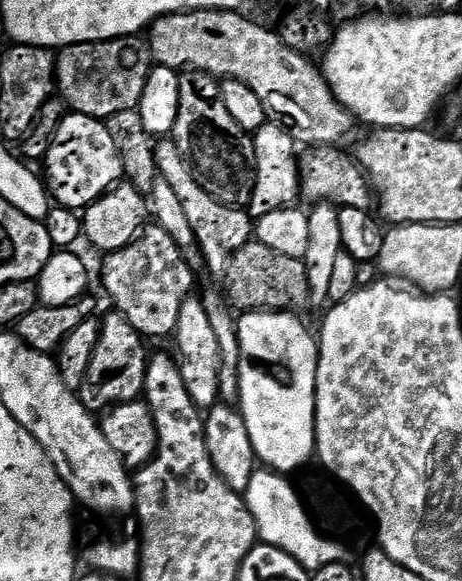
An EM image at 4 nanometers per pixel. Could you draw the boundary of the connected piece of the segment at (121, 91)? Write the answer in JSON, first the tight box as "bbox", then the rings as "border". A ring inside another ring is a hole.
{"bbox":[56,37,155,120],"border":[[[126,37],[124,39],[108,39],[98,43],[76,43],[70,47],[62,47],[56,52],[57,82],[56,90],[64,99],[66,108],[78,115],[86,115],[92,119],[106,120],[115,113],[136,111],[140,98],[147,86],[148,75],[155,64],[149,53],[148,42],[141,37]]]}

